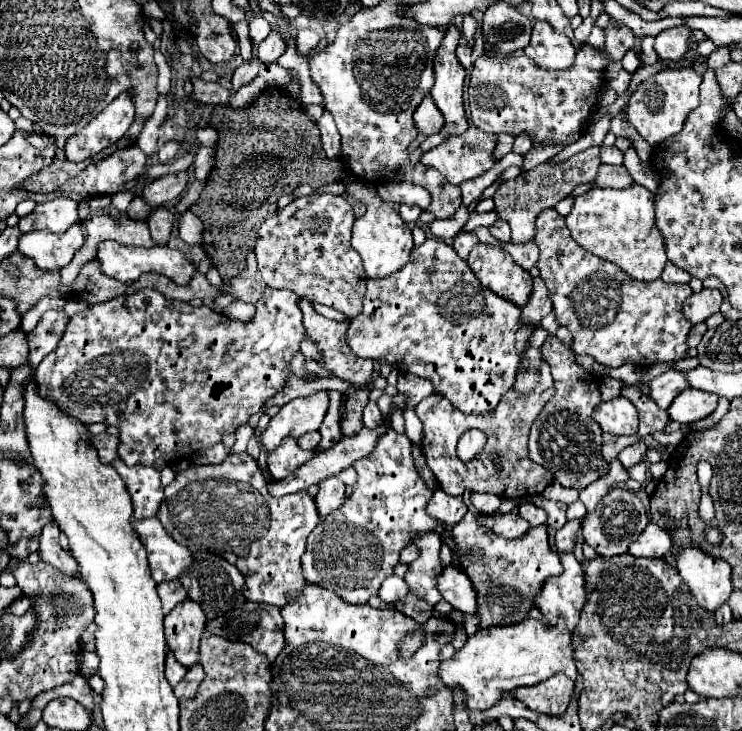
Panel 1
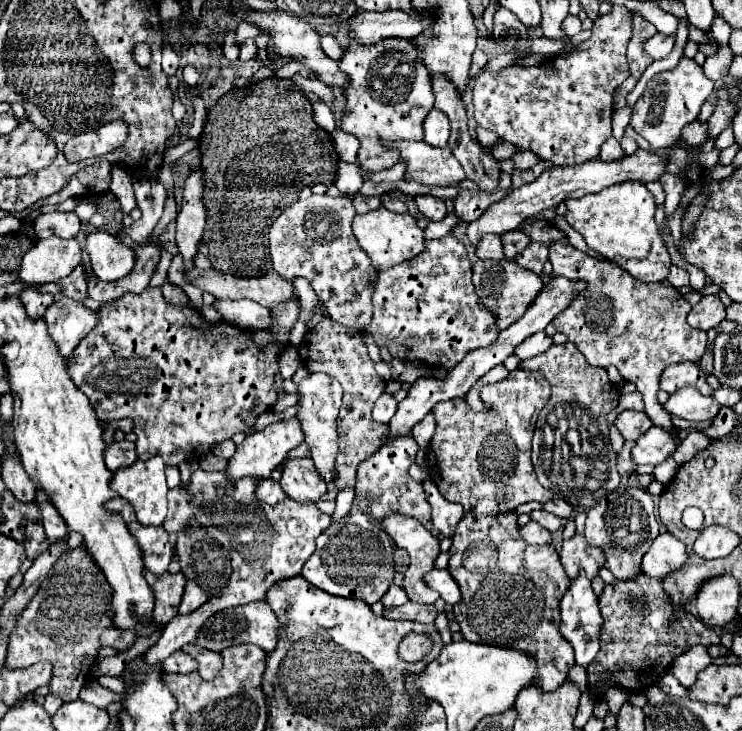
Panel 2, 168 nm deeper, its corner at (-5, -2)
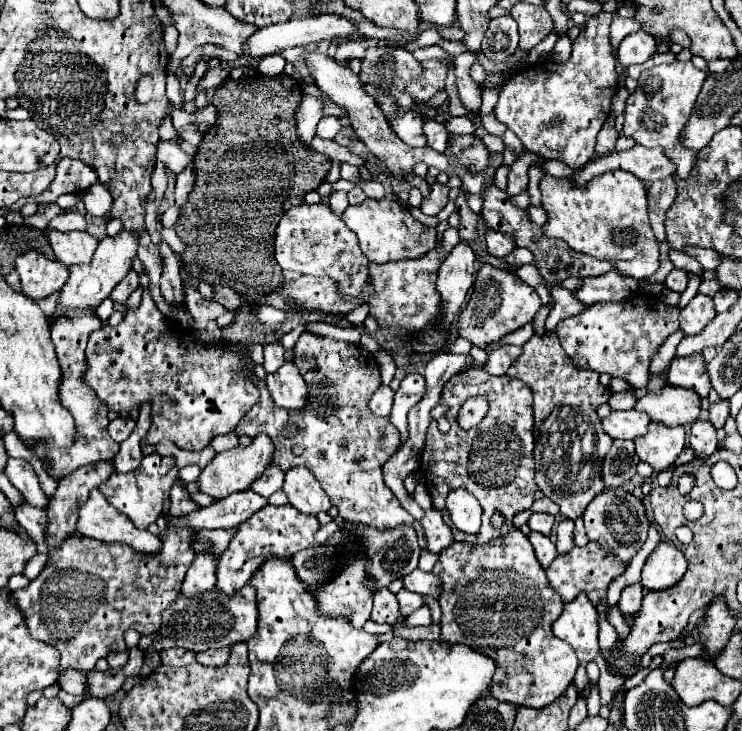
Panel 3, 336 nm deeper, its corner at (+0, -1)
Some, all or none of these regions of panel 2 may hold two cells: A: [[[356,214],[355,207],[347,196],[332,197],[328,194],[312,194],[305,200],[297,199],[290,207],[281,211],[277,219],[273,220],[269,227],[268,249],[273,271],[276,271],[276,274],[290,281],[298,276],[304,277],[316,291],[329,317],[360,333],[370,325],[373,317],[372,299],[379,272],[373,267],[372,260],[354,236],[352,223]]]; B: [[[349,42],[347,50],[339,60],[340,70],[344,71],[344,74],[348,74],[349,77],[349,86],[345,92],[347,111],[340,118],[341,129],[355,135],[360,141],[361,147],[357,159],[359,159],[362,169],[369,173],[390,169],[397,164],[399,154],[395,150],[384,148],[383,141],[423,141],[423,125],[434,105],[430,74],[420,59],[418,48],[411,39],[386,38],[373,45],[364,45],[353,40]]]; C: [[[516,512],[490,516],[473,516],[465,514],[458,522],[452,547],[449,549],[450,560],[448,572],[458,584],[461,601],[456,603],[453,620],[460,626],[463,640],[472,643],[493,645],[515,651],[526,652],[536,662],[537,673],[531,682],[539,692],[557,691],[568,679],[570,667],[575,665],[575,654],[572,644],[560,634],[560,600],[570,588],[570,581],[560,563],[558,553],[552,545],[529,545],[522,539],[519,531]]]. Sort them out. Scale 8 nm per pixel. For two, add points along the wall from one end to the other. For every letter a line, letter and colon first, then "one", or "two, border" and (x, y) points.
A: one
B: one
C: one

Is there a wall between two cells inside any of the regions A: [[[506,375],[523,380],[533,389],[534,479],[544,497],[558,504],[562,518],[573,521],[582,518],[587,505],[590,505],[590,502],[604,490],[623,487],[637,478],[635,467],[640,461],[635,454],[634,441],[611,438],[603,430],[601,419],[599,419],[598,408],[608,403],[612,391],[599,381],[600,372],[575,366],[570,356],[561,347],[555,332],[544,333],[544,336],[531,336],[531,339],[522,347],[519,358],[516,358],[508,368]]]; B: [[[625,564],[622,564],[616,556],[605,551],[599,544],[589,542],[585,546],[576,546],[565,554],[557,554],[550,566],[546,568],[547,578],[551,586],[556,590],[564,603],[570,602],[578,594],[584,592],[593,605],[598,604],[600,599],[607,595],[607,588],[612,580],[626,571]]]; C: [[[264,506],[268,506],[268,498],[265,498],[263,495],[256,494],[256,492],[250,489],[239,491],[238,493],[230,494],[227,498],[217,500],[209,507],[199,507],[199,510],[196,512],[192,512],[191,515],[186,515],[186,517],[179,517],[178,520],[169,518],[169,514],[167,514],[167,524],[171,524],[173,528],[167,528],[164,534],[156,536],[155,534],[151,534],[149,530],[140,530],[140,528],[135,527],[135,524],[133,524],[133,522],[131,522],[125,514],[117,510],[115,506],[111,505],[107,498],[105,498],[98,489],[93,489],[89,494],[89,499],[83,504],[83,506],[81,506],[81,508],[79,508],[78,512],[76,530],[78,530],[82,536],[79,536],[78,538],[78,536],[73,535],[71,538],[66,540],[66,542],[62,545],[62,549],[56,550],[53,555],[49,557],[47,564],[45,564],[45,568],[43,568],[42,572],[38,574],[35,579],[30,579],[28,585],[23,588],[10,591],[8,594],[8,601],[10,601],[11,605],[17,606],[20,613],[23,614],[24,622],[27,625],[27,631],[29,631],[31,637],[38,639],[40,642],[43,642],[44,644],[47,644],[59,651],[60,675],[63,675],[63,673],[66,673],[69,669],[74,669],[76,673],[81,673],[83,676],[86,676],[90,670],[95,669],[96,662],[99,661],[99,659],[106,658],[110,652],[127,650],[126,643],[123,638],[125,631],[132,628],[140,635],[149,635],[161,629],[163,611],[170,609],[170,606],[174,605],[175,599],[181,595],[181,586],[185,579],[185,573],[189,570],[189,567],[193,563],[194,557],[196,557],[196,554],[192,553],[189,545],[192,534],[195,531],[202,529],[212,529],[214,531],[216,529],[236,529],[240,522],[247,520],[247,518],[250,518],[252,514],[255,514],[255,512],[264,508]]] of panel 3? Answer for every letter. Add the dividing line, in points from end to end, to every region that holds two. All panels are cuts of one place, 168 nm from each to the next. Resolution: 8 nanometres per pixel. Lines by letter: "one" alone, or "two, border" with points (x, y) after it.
A: two, border (614, 439), (602, 461), (601, 474), (606, 488)
B: one
C: two, border (82, 536), (126, 543), (143, 554), (157, 553), (161, 546), (161, 536)

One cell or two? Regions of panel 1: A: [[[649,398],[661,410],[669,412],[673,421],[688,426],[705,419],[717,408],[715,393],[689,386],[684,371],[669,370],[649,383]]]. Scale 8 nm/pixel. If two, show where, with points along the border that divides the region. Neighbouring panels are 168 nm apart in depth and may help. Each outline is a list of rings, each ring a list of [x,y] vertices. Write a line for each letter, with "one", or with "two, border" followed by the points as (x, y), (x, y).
A: two, border (689, 387), (685, 388), (670, 403), (666, 410)

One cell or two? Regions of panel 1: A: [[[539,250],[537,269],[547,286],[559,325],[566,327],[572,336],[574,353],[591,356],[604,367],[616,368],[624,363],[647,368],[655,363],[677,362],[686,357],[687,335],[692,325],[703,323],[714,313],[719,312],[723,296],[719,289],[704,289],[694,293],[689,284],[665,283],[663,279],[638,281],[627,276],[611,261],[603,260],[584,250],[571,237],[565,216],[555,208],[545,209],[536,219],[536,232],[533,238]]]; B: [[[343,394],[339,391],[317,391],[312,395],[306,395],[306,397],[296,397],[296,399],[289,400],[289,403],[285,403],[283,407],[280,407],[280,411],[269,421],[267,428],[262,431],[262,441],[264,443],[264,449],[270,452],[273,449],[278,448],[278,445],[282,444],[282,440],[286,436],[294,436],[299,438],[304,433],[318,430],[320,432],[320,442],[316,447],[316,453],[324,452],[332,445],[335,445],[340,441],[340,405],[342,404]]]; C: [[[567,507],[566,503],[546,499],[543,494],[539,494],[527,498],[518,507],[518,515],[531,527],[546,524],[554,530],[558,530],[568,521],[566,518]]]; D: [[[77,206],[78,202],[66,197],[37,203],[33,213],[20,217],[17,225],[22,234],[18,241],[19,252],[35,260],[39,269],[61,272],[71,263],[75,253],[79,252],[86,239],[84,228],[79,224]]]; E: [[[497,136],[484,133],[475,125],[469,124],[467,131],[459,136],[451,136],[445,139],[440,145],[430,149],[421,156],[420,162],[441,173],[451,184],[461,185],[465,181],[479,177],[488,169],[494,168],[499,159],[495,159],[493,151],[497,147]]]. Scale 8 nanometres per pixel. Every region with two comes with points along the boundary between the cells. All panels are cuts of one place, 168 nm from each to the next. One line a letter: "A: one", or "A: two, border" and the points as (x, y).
A: two, border (693, 291), (682, 302), (681, 307), (683, 315), (692, 324)
B: two, border (328, 392), (326, 412), (319, 429)
C: two, border (526, 501), (530, 501), (542, 509), (546, 514), (546, 523)
D: two, border (78, 222), (71, 224), (65, 230), (58, 233), (47, 228), (40, 228), (22, 234)
E: one

